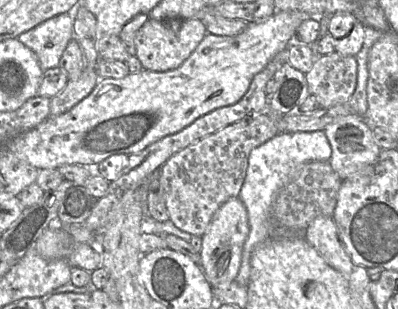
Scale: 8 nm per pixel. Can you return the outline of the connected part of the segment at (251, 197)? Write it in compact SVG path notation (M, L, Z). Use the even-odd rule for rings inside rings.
M324 131L279 133L251 151L246 177L238 196L247 209L250 226L249 236L243 247L241 266L235 278L239 285L247 286L249 282L254 250L267 241L273 241L269 239L269 214L287 177L298 165L310 161L329 161L331 154L331 145Z

